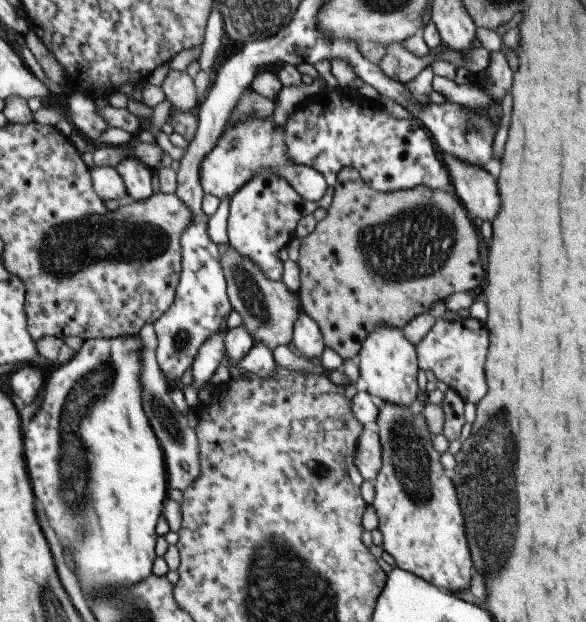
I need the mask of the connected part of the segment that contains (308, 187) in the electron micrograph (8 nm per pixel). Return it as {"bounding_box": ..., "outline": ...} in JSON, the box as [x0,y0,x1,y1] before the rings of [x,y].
{"bounding_box":[198,116,326,201],"outline":[[[253,116],[240,124],[225,128],[215,147],[203,157],[198,167],[199,181],[204,193],[219,199],[230,198],[242,185],[253,178],[258,170],[264,170],[283,178],[304,200],[317,201],[326,190],[324,177],[312,167],[291,161],[283,136],[284,129],[276,126],[271,116],[265,119]]]}

